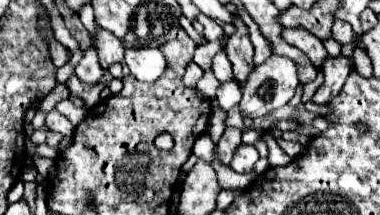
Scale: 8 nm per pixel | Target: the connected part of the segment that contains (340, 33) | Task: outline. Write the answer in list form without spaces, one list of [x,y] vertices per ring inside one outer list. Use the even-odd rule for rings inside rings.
[[[335,20],[333,24],[333,38],[343,46],[343,44],[355,44],[355,34],[347,22]]]

